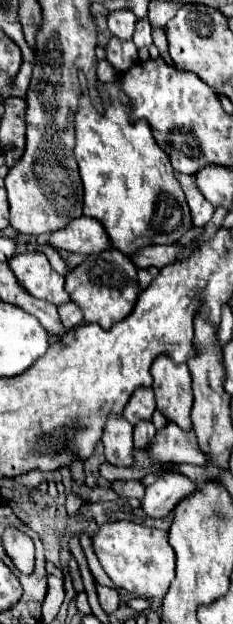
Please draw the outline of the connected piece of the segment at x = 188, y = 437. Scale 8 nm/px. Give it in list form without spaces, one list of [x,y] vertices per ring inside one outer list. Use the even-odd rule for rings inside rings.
[[[173,421],[159,429],[155,439],[143,451],[133,449],[133,467],[139,469],[161,467],[167,463],[205,465],[207,461],[211,461],[211,457],[199,449],[195,431],[183,431]]]

